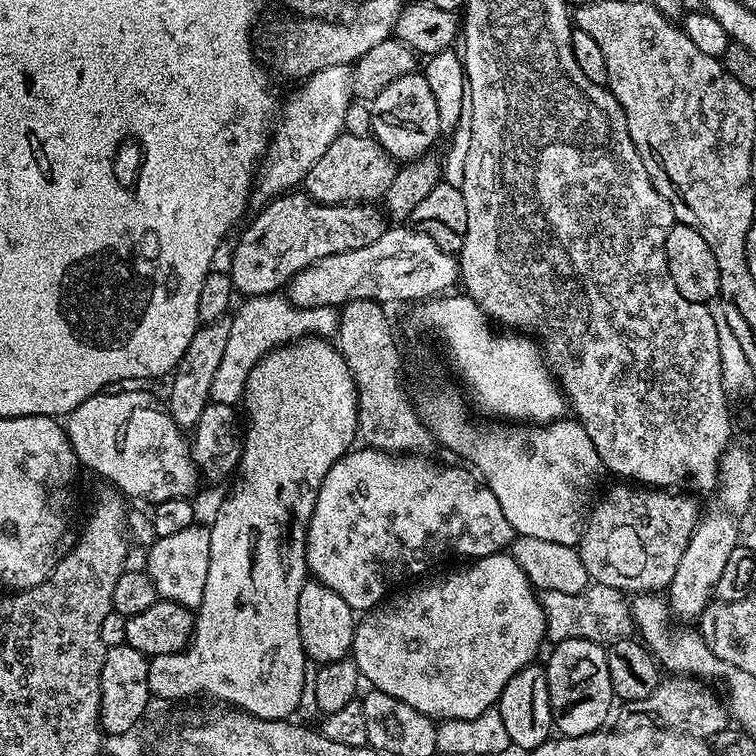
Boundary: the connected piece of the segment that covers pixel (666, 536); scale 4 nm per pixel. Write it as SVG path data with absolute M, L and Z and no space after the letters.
M644 486L628 487L632 488L612 488L601 500L599 497L595 501L587 517L584 533L580 535L578 551L589 577L595 583L616 588L625 594L652 594L667 589L674 578L678 561L700 521L702 508L688 494L677 494L672 490L649 490Z

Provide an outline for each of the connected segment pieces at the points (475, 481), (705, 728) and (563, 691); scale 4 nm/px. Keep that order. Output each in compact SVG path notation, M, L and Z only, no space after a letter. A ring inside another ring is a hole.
M360 446L355 450L348 451L345 456L338 458L338 462L328 466L328 473L318 490L318 498L314 502L314 514L308 523L308 540L304 543L306 546L304 557L308 563L309 573L321 584L330 586L330 590L338 593L345 600L346 606L352 608L353 613L364 614L377 607L393 591L391 588L395 584L400 584L403 580L410 579L411 576L422 575L431 566L432 560L440 560L443 556L450 555L451 552L456 556L468 556L467 558L495 556L511 549L512 541L517 537L516 531L510 526L510 522L506 522L506 514L502 514L502 506L498 506L498 498L494 498L492 491L475 471L464 466L443 468L442 465L427 460L428 458L424 454L397 454L369 446Z
M676 674L671 678L661 679L660 684L645 700L634 700L627 705L632 716L641 716L641 721L651 722L665 730L688 732L691 736L712 738L715 732L730 724L730 712L723 703L712 700L712 692L705 681L688 674Z
M582 638L563 640L551 650L546 671L555 731L560 736L581 736L601 731L605 727L604 719L614 705L607 651L601 645Z

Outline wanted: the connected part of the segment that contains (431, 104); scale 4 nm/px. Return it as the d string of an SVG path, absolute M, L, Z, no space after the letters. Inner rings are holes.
M419 71L406 74L402 78L394 78L394 82L390 82L390 86L382 90L382 94L378 94L370 101L370 108L372 108L371 135L397 162L421 159L427 153L424 151L435 142L436 136L441 135L434 94L430 94L430 86Z

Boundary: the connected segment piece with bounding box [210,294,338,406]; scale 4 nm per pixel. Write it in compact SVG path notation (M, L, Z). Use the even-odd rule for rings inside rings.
M283 295L249 296L244 305L231 317L230 342L222 353L218 374L210 386L210 400L214 404L239 405L250 370L267 352L301 338L328 338L337 331L337 313L330 308L298 308Z

